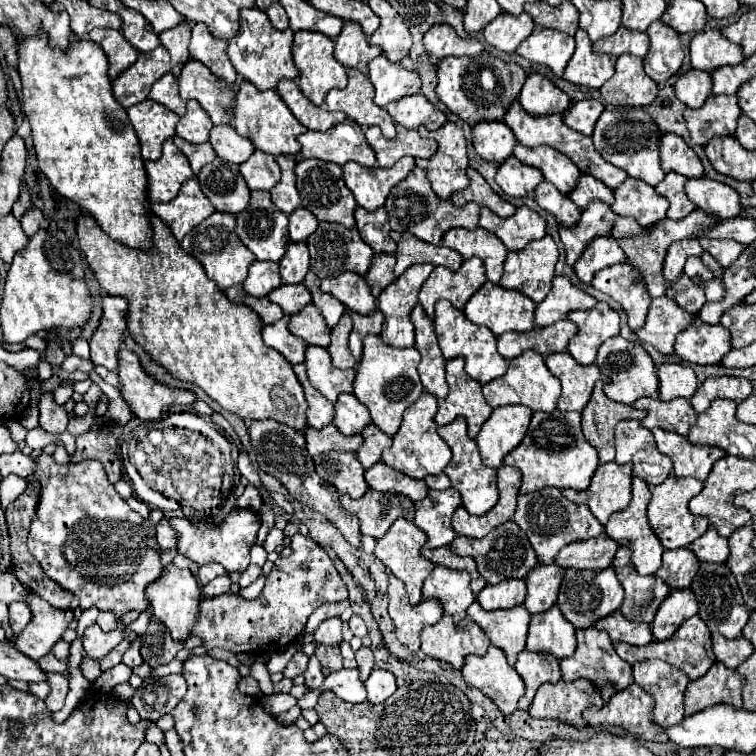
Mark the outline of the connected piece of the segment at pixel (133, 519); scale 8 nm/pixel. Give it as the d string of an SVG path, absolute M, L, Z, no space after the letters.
M41 454L37 458L37 470L29 476L33 484L39 484L39 504L35 518L31 522L27 546L35 560L41 564L45 574L55 580L61 588L73 592L79 598L79 608L87 610L95 606L97 610L109 610L121 622L121 616L131 610L147 610L145 588L161 574L161 558L157 540L153 536L153 524L133 512L127 502L109 484L101 462L83 460L79 464L55 464L53 456Z

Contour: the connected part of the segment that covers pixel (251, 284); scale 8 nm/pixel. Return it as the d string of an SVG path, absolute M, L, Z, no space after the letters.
M253 262L249 266L249 274L243 282L243 288L251 296L267 296L277 286L281 286L277 262Z

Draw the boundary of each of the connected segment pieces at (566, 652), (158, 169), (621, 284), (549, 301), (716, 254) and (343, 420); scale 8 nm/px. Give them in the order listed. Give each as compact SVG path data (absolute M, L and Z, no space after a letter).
M553 606L541 616L531 616L525 650L563 660L575 652L575 628L563 620L561 610Z
M173 138L163 142L163 156L155 162L145 162L149 174L149 200L169 202L177 196L181 184L193 176L187 158L173 144Z
M629 264L603 268L593 278L591 286L621 304L621 308L627 312L629 328L633 332L643 328L651 300L645 292L645 284L641 284L641 276L637 276Z
M555 276L551 292L535 308L535 324L545 328L563 320L571 310L591 310L597 300L577 286L573 286L565 276Z
M699 240L699 244L721 264L721 268L729 268L745 248L735 240Z
M341 394L339 400L335 402L333 424L343 434L349 434L349 436L361 434L361 430L371 424L371 414L353 394Z

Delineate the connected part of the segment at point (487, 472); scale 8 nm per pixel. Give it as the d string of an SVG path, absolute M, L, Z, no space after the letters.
M457 418L453 424L449 426L441 426L439 430L439 436L449 444L451 452L453 452L453 458L451 462L445 466L445 474L449 476L451 480L451 488L455 488L459 494L461 494L461 500L463 500L463 506L475 514L475 516L483 516L487 514L495 504L497 504L497 486L495 486L495 476L497 476L497 470L495 468L489 468L481 462L481 456L479 456L479 448L473 440L469 440L467 436L467 426L465 426L465 420Z

